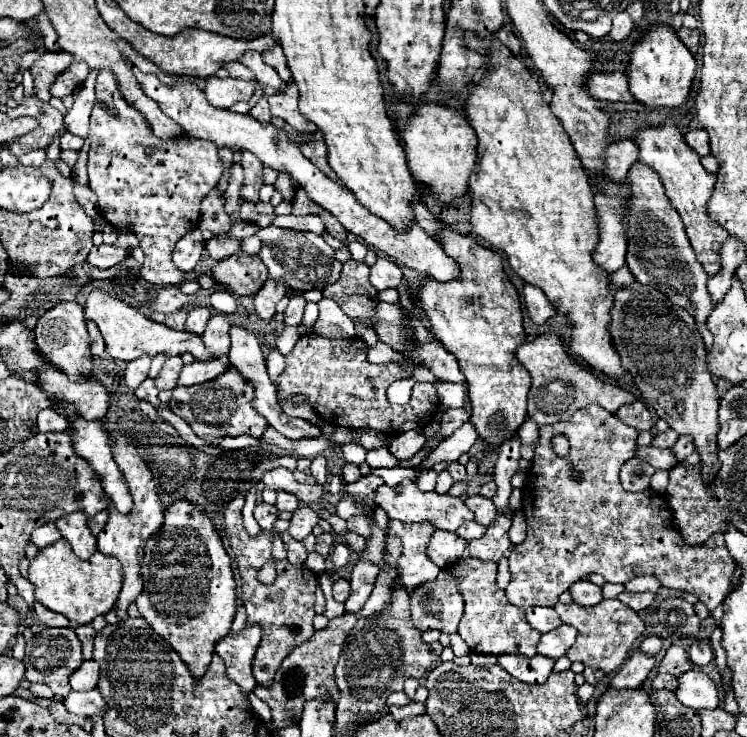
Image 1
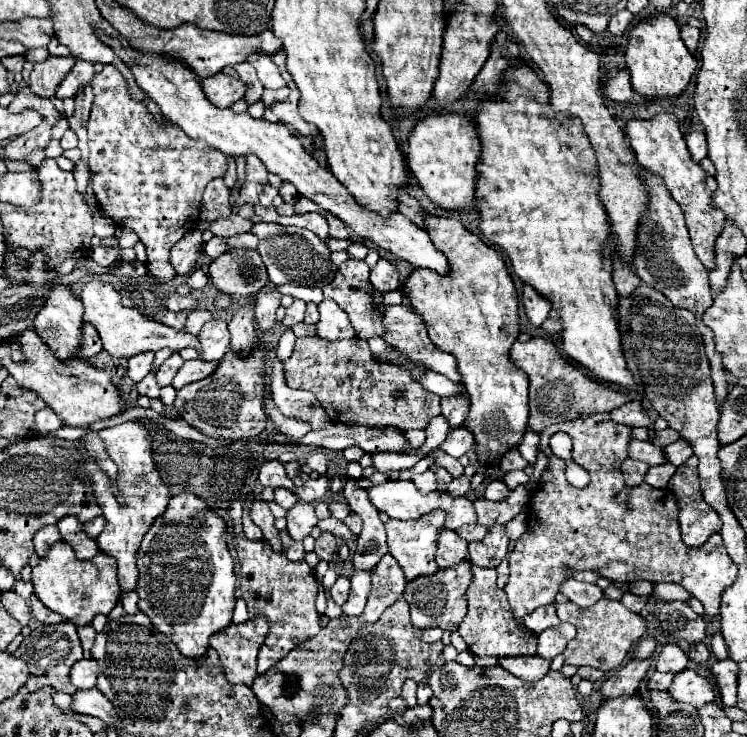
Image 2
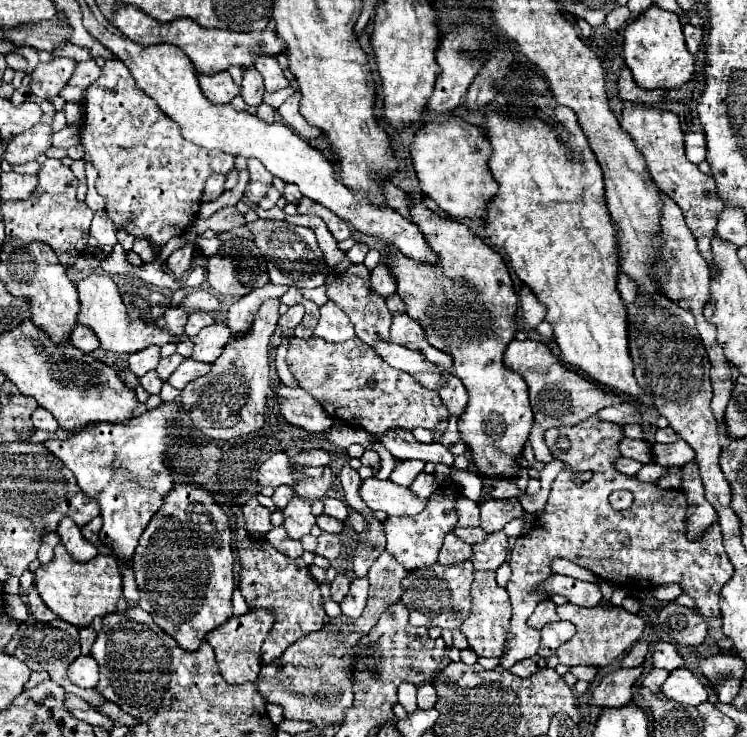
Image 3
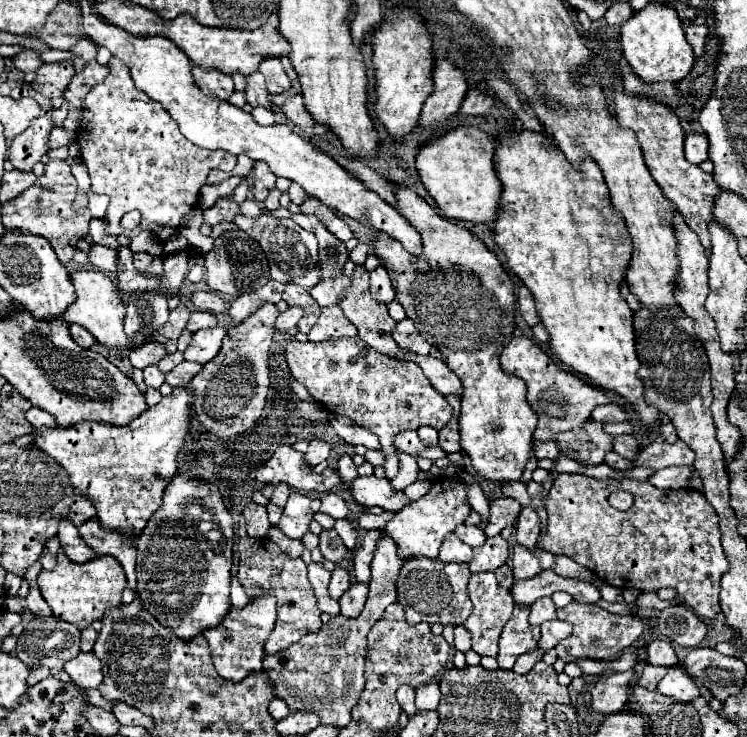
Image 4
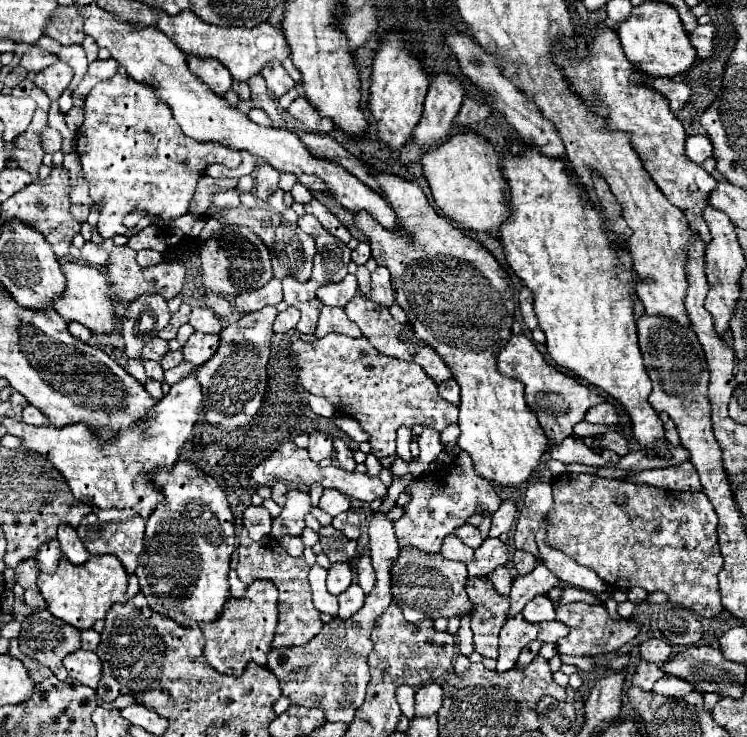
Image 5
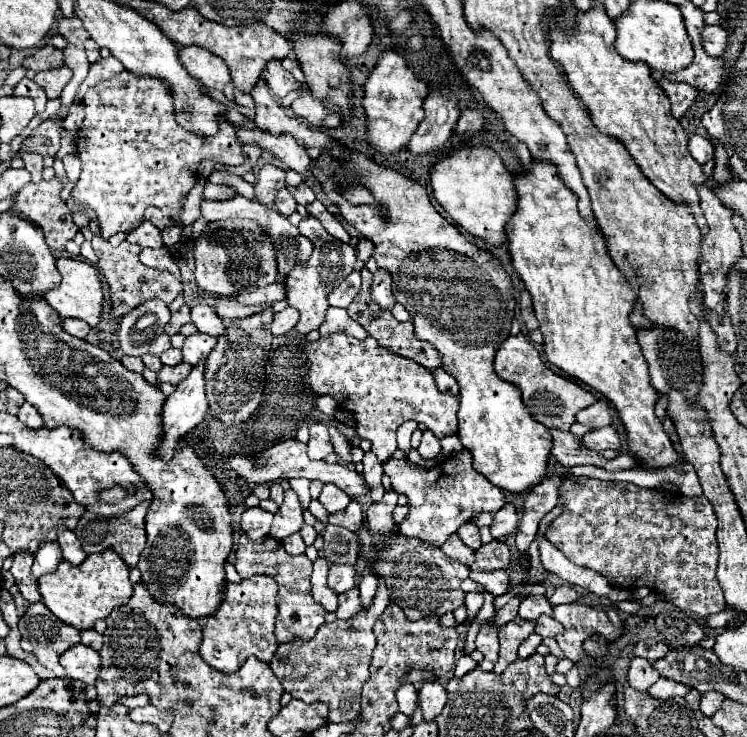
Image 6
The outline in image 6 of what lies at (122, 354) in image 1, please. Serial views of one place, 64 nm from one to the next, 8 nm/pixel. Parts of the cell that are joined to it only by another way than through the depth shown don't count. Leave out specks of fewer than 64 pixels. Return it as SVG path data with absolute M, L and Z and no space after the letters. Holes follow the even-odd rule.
M58 258L56 266L62 274L62 284L50 290L44 296L44 300L60 314L60 318L78 318L78 320L84 320L90 328L96 328L102 320L102 306L104 306L100 272L92 264L86 264L74 258Z

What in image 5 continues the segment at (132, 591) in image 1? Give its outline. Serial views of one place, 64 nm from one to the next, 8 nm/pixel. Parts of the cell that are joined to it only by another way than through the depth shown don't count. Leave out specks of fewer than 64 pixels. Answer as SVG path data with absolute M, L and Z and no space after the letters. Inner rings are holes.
M194 372L174 384L170 392L150 408L144 422L120 430L116 434L116 442L112 440L110 444L102 444L98 432L86 424L64 428L28 426L24 422L4 418L4 428L8 430L8 434L20 436L26 448L36 450L38 454L48 458L54 468L58 468L68 480L72 494L78 500L98 508L98 518L102 522L124 522L136 514L146 520L164 496L148 474L154 474L154 470L158 468L174 468L180 448L184 446L194 424L200 418L200 410L202 390Z

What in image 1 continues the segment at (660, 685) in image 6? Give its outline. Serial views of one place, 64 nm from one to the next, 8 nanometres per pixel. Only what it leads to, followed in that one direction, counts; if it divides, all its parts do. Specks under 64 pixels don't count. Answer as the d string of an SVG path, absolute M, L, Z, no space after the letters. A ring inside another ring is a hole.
M692 668L686 674L682 674L678 680L680 680L680 686L676 690L676 698L684 706L694 710L702 710L702 708L712 710L720 706L718 688L706 672Z

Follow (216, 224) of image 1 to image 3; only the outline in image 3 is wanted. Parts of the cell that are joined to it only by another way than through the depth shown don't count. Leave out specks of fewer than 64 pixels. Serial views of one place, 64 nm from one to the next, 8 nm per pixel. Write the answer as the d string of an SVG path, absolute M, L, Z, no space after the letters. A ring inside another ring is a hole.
M214 174L212 178L206 180L206 188L204 188L204 202L214 202L222 196L224 192L224 176L222 174Z

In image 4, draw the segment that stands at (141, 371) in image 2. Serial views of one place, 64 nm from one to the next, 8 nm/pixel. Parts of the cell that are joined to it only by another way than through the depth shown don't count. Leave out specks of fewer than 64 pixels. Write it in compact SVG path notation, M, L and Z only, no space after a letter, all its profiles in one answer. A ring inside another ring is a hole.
M146 342L140 348L130 352L130 364L138 370L144 370L146 366L158 364L164 358L164 354L166 354L166 350L164 350L162 342Z

